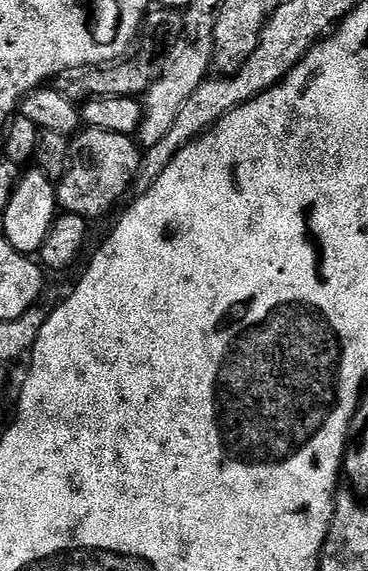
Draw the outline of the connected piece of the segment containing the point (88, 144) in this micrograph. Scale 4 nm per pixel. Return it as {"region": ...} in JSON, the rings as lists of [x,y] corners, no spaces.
{"region":[[[83,128],[70,141],[70,165],[56,185],[59,206],[67,213],[75,213],[87,219],[112,212],[118,200],[129,191],[130,185],[132,189],[137,182],[143,156],[143,150],[133,136]]]}

